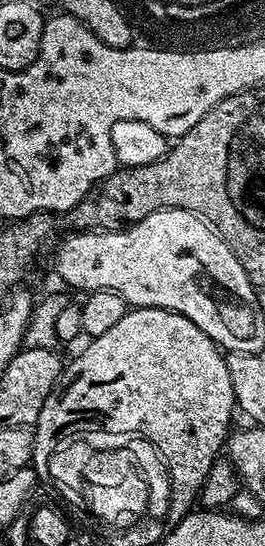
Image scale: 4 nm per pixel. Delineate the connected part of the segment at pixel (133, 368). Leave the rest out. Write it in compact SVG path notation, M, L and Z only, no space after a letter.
M155 306L128 309L127 314L121 316L113 328L109 328L109 332L90 339L86 344L88 346L72 362L64 365L63 375L56 380L35 421L30 465L36 479L47 478L49 456L57 442L55 433L62 431L66 422L75 417L100 418L113 432L139 434L158 448L171 477L169 522L171 526L181 524L184 516L190 514L196 505L197 495L203 489L211 465L226 447L233 430L231 417L237 414L233 380L229 380L224 351L209 336L205 336L193 320Z

